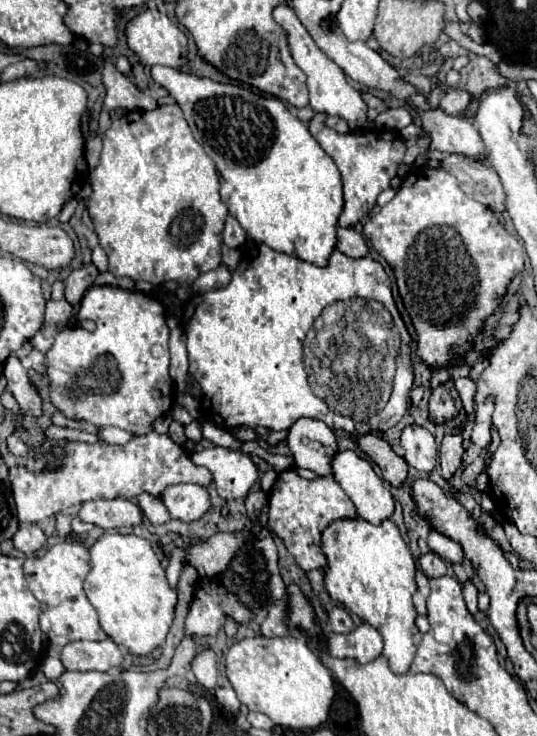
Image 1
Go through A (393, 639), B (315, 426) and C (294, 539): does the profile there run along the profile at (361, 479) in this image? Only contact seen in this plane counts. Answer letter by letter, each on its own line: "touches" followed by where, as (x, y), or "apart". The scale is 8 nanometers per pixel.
A: touches (373, 523)
B: touches (331, 462)
C: touches (345, 494)

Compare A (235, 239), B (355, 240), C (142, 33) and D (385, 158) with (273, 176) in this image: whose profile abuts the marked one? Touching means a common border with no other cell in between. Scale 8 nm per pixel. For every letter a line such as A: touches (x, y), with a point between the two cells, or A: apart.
A: touches (240, 225)
B: touches (336, 238)
C: touches (163, 65)
D: touches (335, 165)

